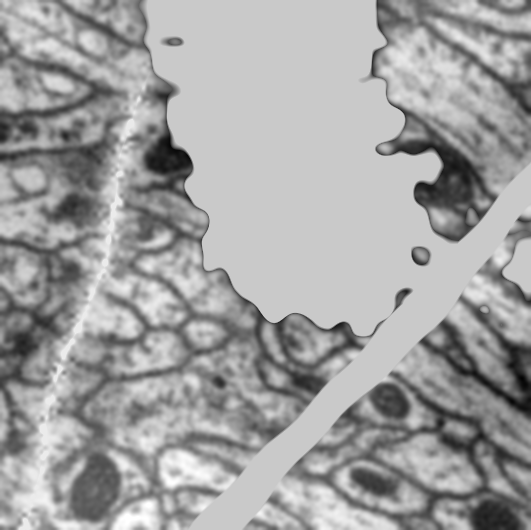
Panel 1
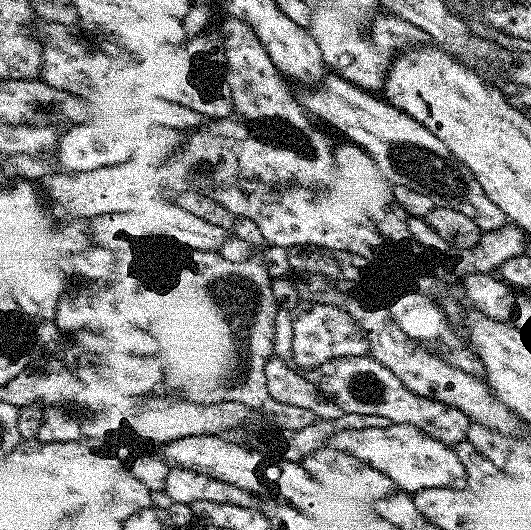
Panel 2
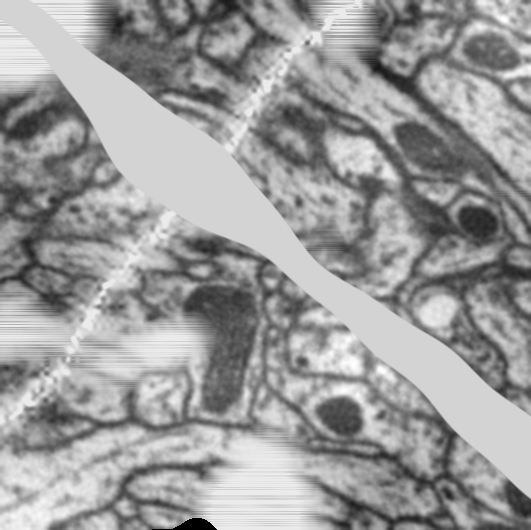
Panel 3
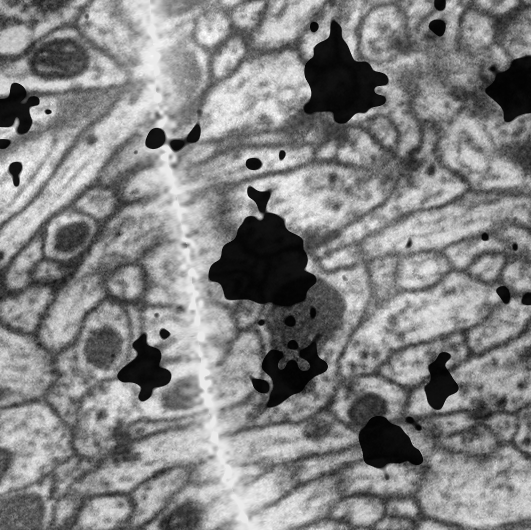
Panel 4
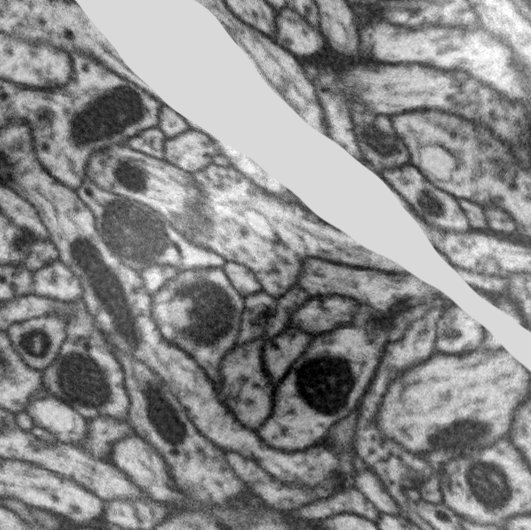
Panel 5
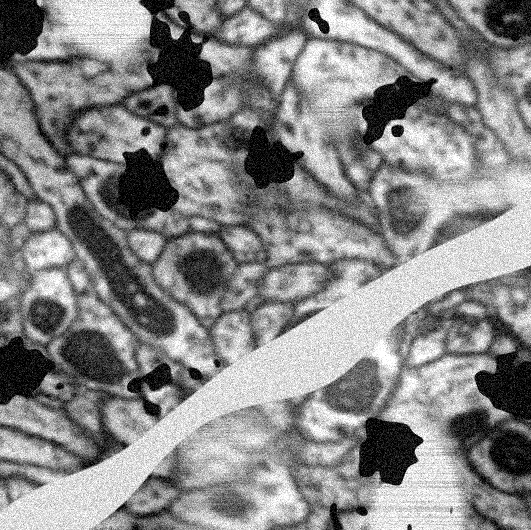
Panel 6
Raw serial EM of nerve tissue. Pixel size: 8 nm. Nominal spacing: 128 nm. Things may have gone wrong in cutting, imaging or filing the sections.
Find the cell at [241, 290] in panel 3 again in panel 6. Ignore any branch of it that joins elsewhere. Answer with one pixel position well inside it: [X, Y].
[195, 267]

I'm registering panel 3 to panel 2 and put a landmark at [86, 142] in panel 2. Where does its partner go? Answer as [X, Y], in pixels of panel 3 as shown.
[53, 169]

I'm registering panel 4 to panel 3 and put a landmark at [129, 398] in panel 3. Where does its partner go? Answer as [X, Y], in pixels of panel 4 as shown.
[392, 395]

